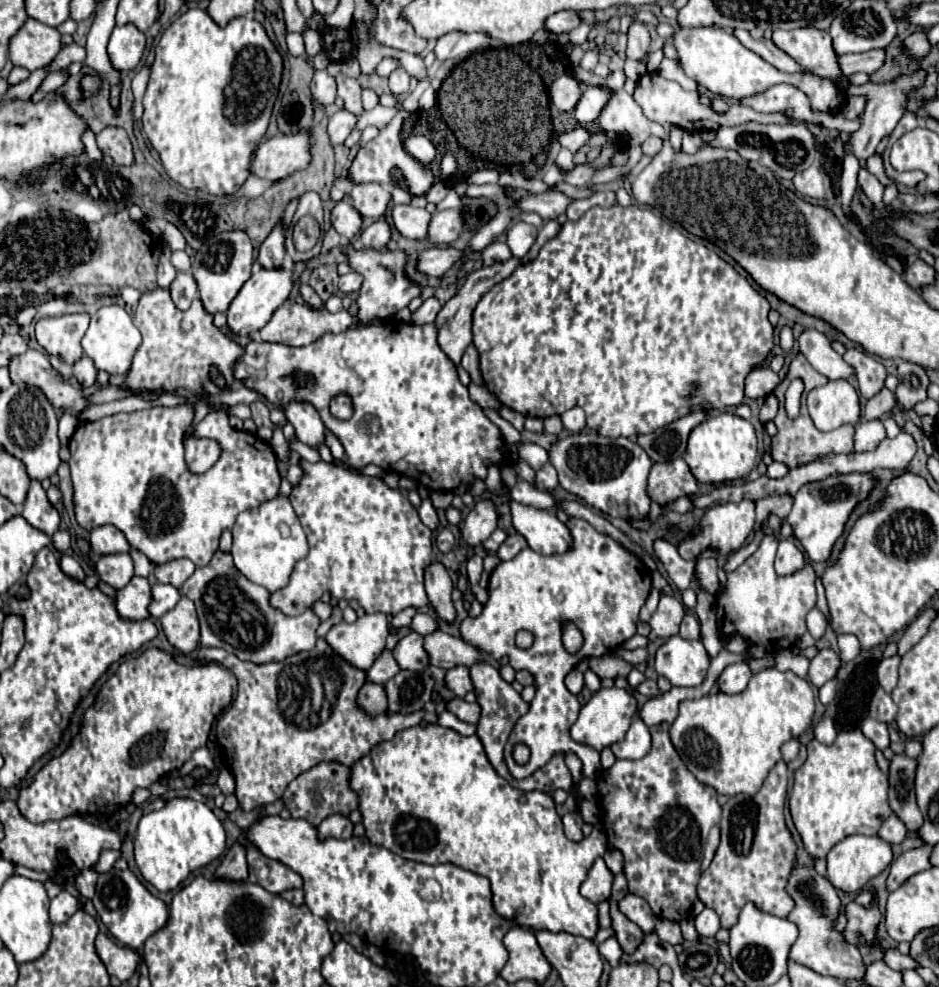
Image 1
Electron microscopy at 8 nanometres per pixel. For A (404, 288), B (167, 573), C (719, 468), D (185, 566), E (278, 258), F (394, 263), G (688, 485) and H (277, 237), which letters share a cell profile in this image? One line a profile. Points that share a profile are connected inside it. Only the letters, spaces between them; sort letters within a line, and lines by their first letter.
A F
B D
C
E H
G

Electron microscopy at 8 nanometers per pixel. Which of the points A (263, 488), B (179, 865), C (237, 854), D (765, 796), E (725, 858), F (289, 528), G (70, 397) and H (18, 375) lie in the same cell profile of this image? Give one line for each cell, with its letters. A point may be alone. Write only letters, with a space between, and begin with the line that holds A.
A
B
C
D E
F
G H

